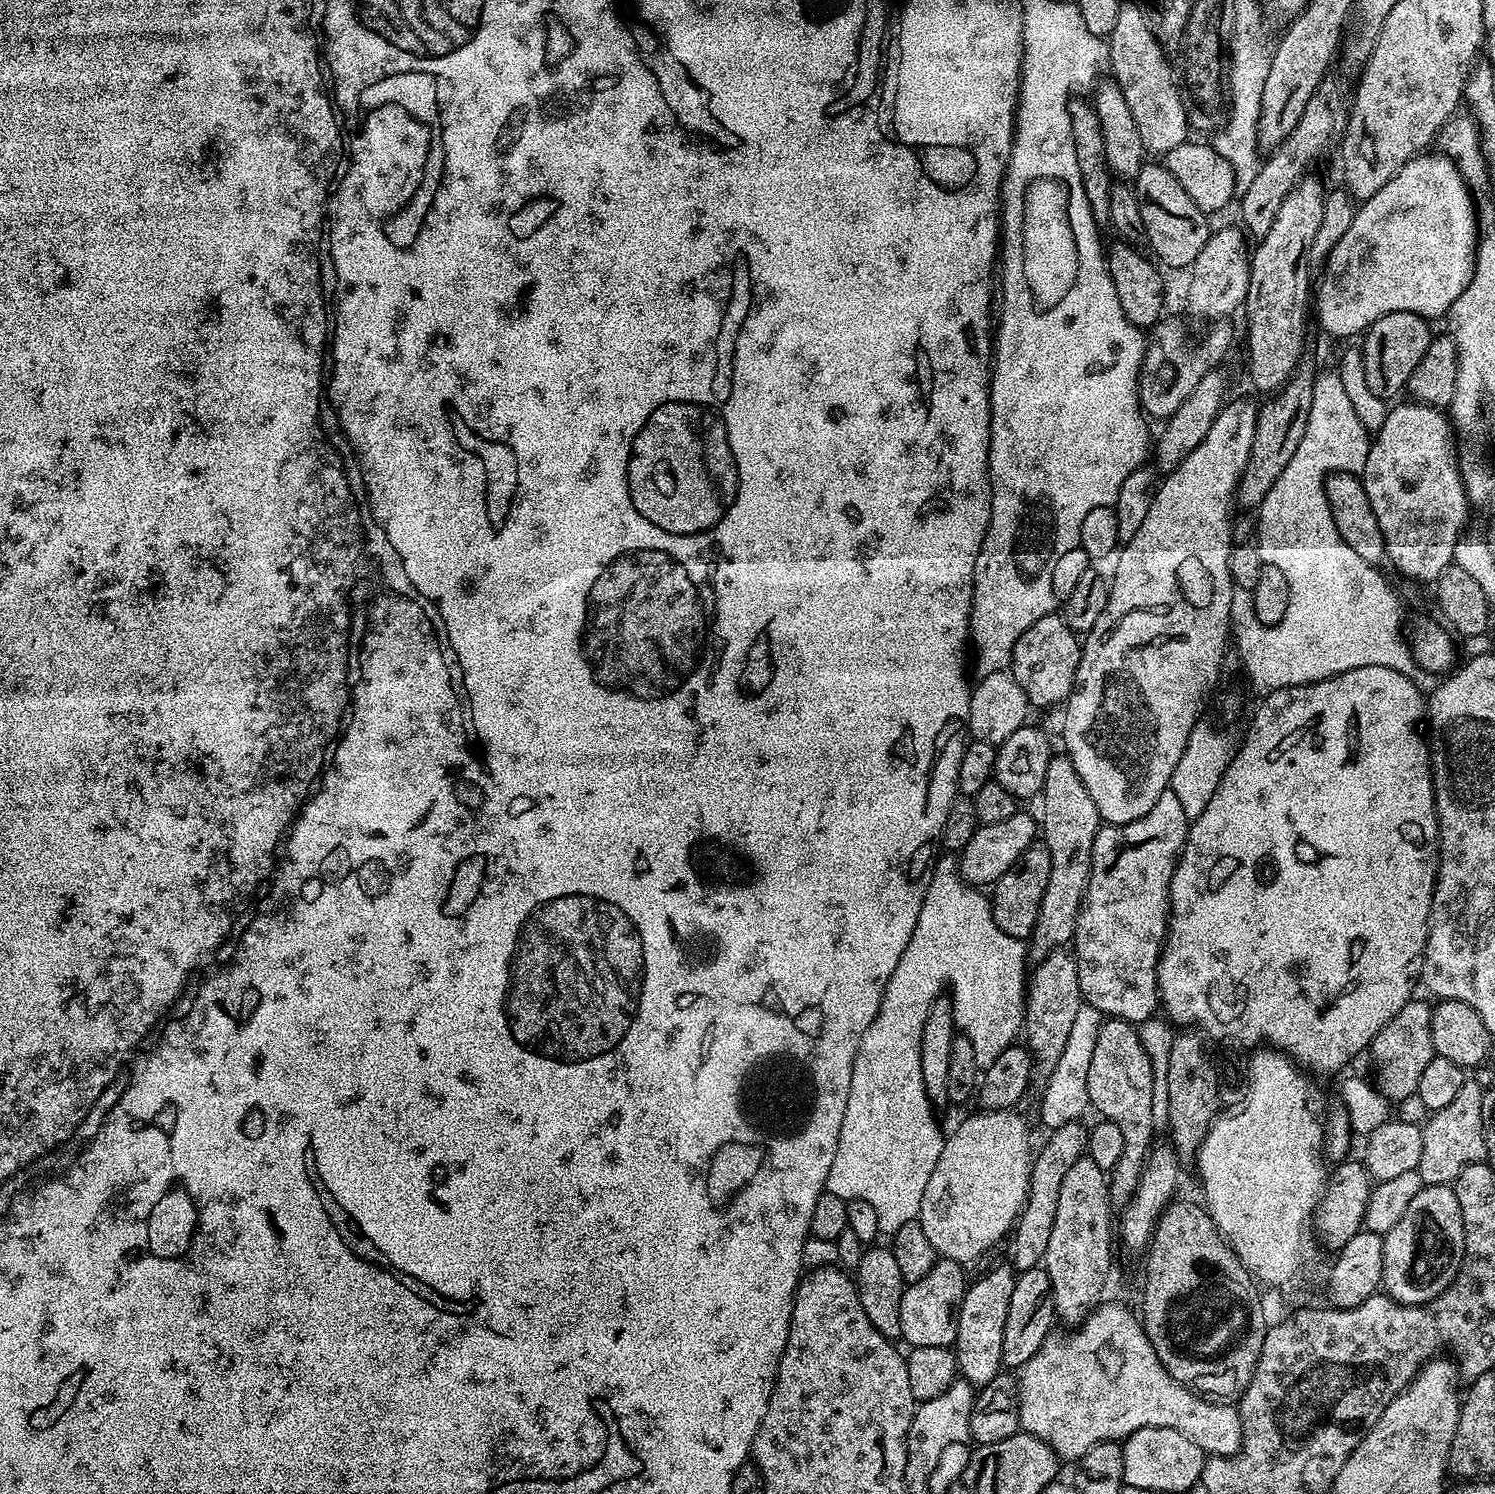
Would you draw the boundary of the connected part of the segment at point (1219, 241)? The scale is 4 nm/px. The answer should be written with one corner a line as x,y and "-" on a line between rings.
1220,228
1217,232
1215,229
1187,273
1188,312
1196,320
1220,320
1245,307
1250,282
1250,248
1244,245
1245,233
1236,228

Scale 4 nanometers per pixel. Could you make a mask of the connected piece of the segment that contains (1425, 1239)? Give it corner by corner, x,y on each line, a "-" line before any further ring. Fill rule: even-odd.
1424,1184
1418,1190
1418,1194
1414,1194
1414,1199
1411,1200
1410,1206
1406,1206
1406,1214
1402,1214
1402,1218
1389,1232
1383,1233
1382,1239
1384,1245
1382,1246
1382,1278
1380,1279
1380,1283
1386,1295
1400,1304
1425,1304
1434,1298
1438,1298
1438,1294
1442,1294
1454,1282
1454,1278
1460,1273
1460,1264
1464,1260
1462,1206
1458,1206
1455,1187
1446,1184

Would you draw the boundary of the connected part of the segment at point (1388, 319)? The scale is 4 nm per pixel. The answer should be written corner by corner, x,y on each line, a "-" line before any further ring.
1395,312
1378,318
1378,322
1371,324
1363,333
1364,348
1361,347
1359,353
1364,363
1366,382
1374,394
1391,398
1407,389
1408,379
1414,374
1418,362
1422,362
1422,354
1426,354
1434,335
1428,324
1429,321
1418,314

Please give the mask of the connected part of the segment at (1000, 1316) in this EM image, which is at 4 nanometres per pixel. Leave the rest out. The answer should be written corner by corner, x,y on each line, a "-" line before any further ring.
1007,1263
989,1270
985,1276
969,1283
956,1313
956,1367
959,1375
977,1389
985,1388
1002,1372
1002,1334
1006,1330
1006,1313
1010,1311
1010,1297
1014,1295
1016,1276

